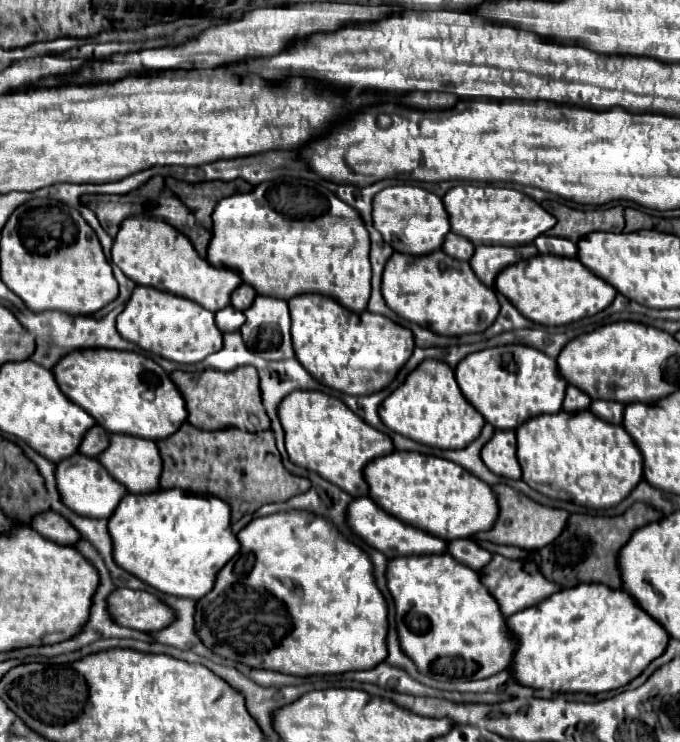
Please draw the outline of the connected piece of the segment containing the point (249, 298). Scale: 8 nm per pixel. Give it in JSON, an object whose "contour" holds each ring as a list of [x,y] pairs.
{"contour":[[[241,283],[239,289],[235,289],[235,291],[231,293],[231,305],[233,305],[235,309],[239,309],[239,311],[245,311],[245,309],[253,303],[255,295],[257,295],[257,293],[255,293],[255,289],[253,289],[251,285]]]}

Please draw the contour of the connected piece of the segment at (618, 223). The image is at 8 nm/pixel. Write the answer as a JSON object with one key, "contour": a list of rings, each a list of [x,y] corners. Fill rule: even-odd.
{"contour":[[[555,201],[551,205],[551,213],[555,215],[557,225],[547,233],[555,237],[567,237],[569,241],[579,241],[591,231],[623,231],[625,227],[621,205],[611,209],[579,211]]]}

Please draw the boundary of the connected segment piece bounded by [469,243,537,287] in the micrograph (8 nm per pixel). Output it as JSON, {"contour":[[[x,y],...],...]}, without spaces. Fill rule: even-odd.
{"contour":[[[479,245],[469,261],[475,275],[485,283],[493,287],[493,281],[501,269],[507,265],[513,265],[517,261],[529,259],[537,255],[535,245],[519,245],[519,247],[503,247],[503,245]]]}

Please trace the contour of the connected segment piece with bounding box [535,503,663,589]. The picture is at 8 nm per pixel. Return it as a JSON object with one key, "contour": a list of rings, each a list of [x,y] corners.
{"contour":[[[647,503],[631,505],[623,515],[603,517],[603,515],[587,515],[577,513],[569,517],[565,531],[547,547],[535,553],[535,559],[543,571],[543,575],[561,585],[561,589],[575,587],[581,583],[603,583],[611,589],[619,589],[623,585],[619,571],[619,549],[629,541],[635,529],[659,521],[663,513]]]}

